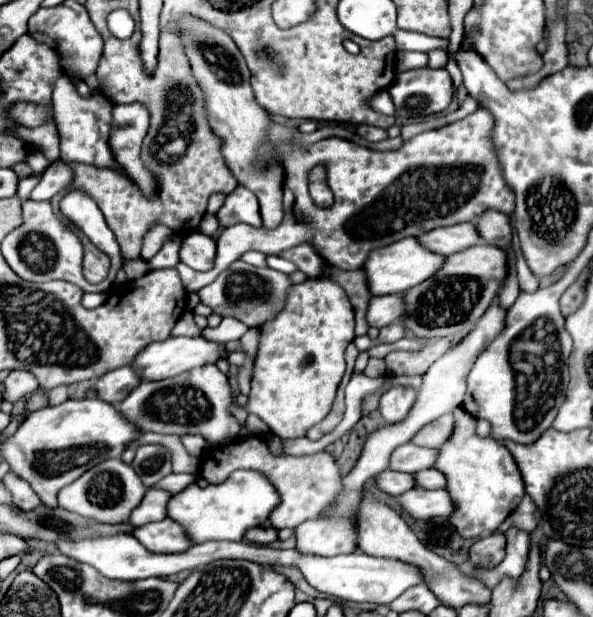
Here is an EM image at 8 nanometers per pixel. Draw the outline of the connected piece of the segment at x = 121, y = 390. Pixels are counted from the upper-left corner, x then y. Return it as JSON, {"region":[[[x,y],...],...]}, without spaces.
{"region":[[[123,366],[123,368],[115,368],[103,374],[93,386],[93,390],[101,400],[119,404],[119,400],[123,400],[127,392],[131,392],[137,386],[139,386],[139,378],[135,376],[135,372],[129,366]]]}

